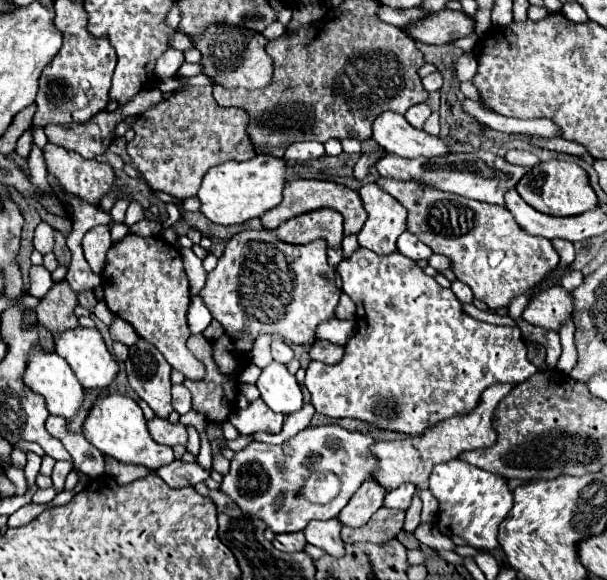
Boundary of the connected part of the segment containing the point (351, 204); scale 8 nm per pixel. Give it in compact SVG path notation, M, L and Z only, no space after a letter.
M296 179L296 181L290 181L286 183L284 187L284 199L280 205L276 205L274 209L270 209L264 217L262 217L262 225L266 229L276 229L280 227L284 221L292 219L292 217L298 217L300 213L308 213L308 211L316 211L316 209L322 209L322 207L328 207L328 209L336 209L338 213L342 213L344 217L344 227L346 227L346 235L350 233L360 233L364 221L366 221L366 211L362 209L362 201L358 197L356 191L344 187L344 185L338 185L338 183L332 183L332 181L320 181L320 179Z

